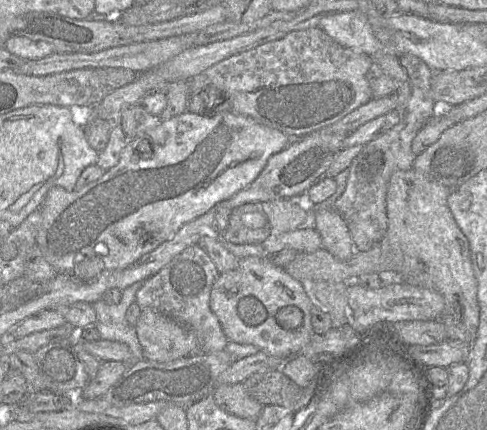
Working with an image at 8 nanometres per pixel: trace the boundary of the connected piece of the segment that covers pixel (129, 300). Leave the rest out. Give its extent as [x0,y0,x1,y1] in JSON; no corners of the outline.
[93,281,144,363]

